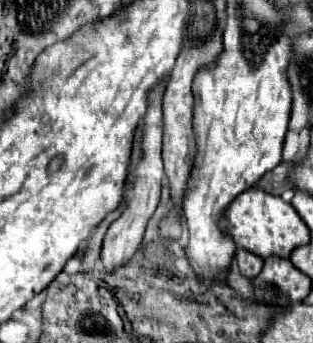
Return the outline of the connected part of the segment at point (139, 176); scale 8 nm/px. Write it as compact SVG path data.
M157 86L149 92L149 108L147 114L143 118L143 138L141 138L141 160L135 168L135 176L133 176L133 186L131 186L131 198L127 200L127 206L123 210L123 214L109 226L105 240L103 240L103 250L101 250L101 264L105 270L113 270L121 264L125 264L135 250L139 248L141 240L143 240L143 232L145 226L149 222L149 218L153 216L157 204L159 204L159 196L161 196L161 184L163 184L163 160L161 160L161 144L163 144L163 108L161 108L161 100L163 100L163 88Z

